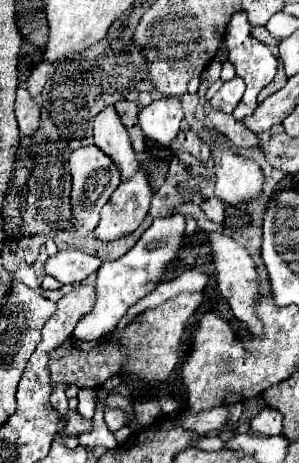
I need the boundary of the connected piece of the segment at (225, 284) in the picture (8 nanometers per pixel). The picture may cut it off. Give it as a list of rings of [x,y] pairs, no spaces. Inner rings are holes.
[[[207,232],[207,246],[211,250],[211,264],[215,268],[215,278],[217,278],[219,292],[229,302],[235,318],[241,320],[243,324],[247,324],[247,328],[255,336],[261,336],[263,326],[255,318],[255,312],[253,312],[253,304],[259,298],[259,286],[257,286],[257,274],[255,274],[255,266],[253,266],[253,260],[251,260],[249,252],[241,244],[237,244],[233,238],[229,238],[221,232]]]

